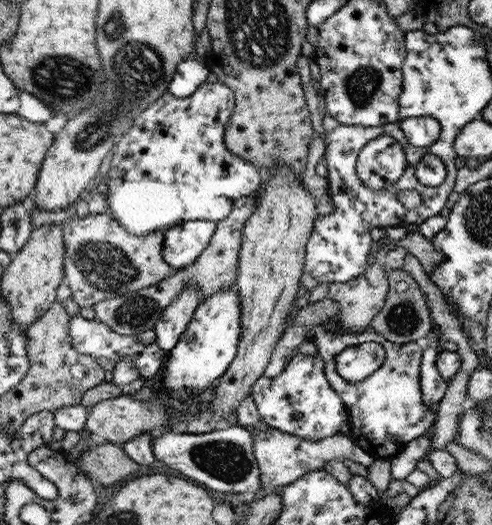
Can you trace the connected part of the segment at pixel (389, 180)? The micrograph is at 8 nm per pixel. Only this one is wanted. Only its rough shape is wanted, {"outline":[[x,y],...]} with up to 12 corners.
{"outline":[[383,135],[356,160],[371,190],[396,184],[406,170],[403,147]]}

